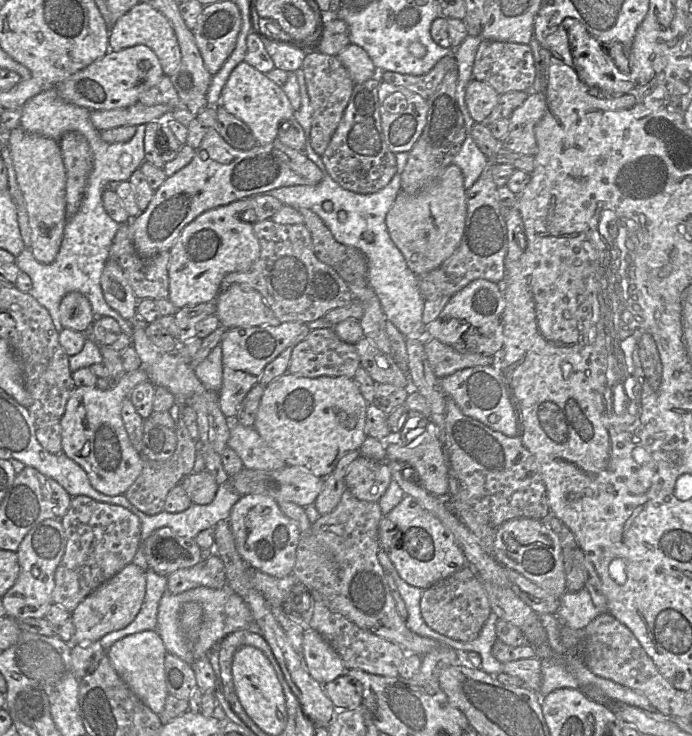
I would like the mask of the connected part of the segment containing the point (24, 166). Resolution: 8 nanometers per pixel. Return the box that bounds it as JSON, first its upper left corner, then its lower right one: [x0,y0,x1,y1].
[7,126,66,264]

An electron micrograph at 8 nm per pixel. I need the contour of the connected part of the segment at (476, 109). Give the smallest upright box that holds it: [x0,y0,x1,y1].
[465,79,499,123]

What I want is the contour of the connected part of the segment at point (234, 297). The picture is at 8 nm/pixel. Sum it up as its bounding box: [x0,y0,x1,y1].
[215,285,281,329]

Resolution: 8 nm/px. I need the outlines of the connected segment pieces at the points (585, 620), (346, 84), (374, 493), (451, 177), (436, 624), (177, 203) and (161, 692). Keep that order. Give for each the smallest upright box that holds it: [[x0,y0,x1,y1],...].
[[554,587,599,629],[301,48,355,157],[345,457,392,502],[386,164,467,276],[420,564,492,642],[131,128,322,258],[106,630,168,714]]

